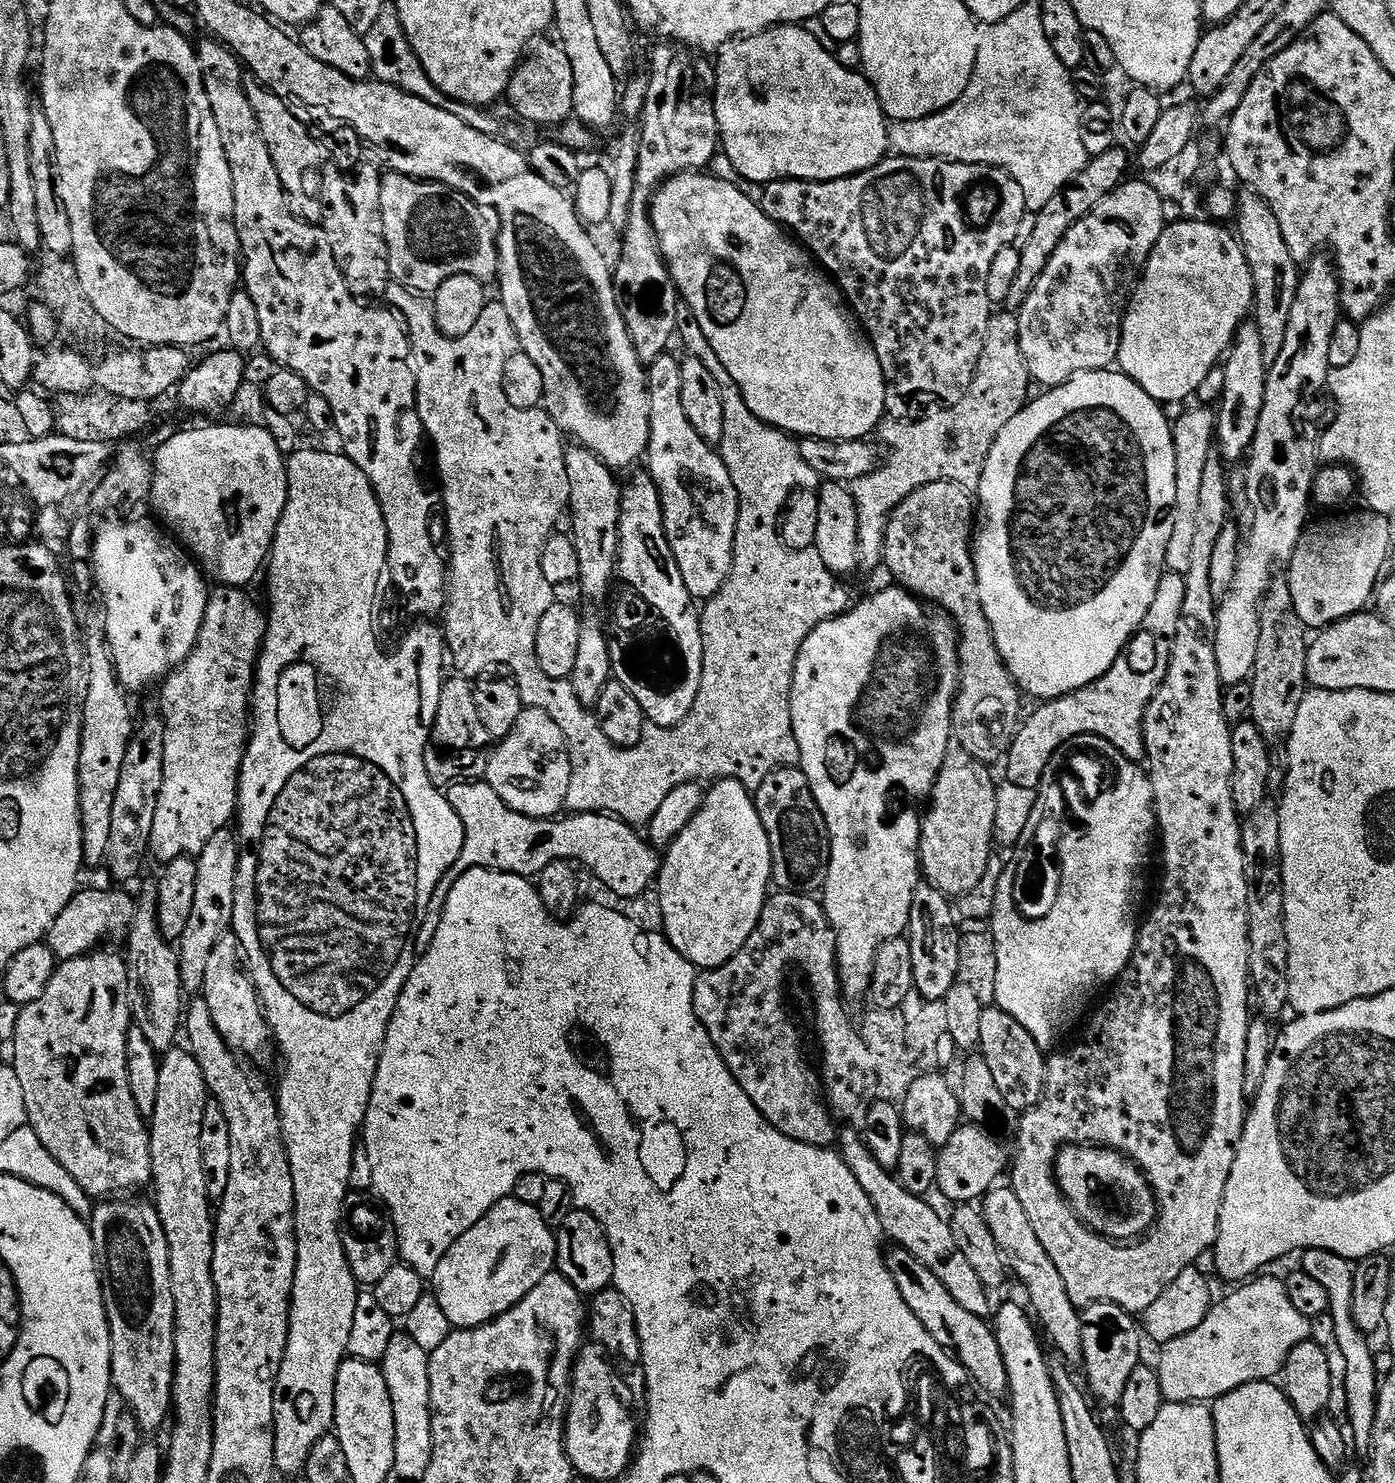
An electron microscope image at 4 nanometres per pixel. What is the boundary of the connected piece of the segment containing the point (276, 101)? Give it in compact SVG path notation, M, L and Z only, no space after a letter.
M260 90L252 96L252 109L260 123L260 132L272 155L274 166L280 175L280 181L288 199L299 215L309 222L316 222L323 214L323 186L326 168L316 168L316 145L321 142L288 109L289 101L269 90Z

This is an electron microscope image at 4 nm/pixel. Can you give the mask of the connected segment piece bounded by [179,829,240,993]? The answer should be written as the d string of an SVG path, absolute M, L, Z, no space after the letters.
M224 829L222 831L215 832L214 835L204 845L203 852L200 858L201 864L197 870L196 878L196 892L194 894L194 906L192 906L192 914L186 924L186 930L180 939L180 959L181 959L181 971L184 974L184 986L189 993L199 993L204 987L204 979L206 978L206 962L210 958L210 954L213 953L214 946L221 940L221 938L227 935L227 932L231 929L233 922L236 918L236 904L238 908L238 896L236 900L236 880L238 884L239 873L239 849L237 841L230 836L231 831Z

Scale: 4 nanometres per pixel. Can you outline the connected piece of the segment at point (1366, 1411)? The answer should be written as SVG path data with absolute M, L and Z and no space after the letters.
M1310 1248L1303 1253L1302 1270L1310 1274L1318 1282L1322 1282L1322 1290L1326 1290L1331 1311L1336 1317L1336 1337L1340 1343L1339 1355L1348 1363L1348 1373L1344 1376L1344 1396L1348 1399L1348 1420L1352 1423L1351 1435L1364 1442L1371 1441L1376 1431L1376 1405L1378 1403L1378 1376L1376 1380L1376 1364L1372 1361L1372 1352L1368 1349L1365 1333L1356 1327L1351 1314L1352 1291L1356 1285L1354 1268L1349 1261L1336 1252L1326 1248Z

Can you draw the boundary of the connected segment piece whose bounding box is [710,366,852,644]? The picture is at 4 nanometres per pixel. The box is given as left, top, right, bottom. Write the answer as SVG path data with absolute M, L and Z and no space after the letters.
M714 366L710 372L723 406L723 436L718 451L739 496L732 572L711 600L720 600L720 616L724 612L732 616L732 608L740 608L744 612L740 620L768 620L772 624L772 632L768 632L772 644L792 640L808 624L805 640L818 625L841 616L852 604L847 592L834 584L831 569L823 565L813 547L791 548L784 540L783 517L793 493L819 491L823 475L804 458L795 437L755 418L725 367Z

